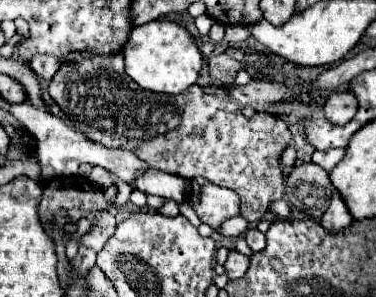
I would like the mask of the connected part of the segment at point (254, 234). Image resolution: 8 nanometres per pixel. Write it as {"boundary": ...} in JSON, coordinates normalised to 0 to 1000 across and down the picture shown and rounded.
{"boundary":[[[665,761],[665,774],[649,788],[660,828],[670,835],[670,848],[691,848],[702,828],[707,828],[707,795],[681,768],[681,761]]]}

